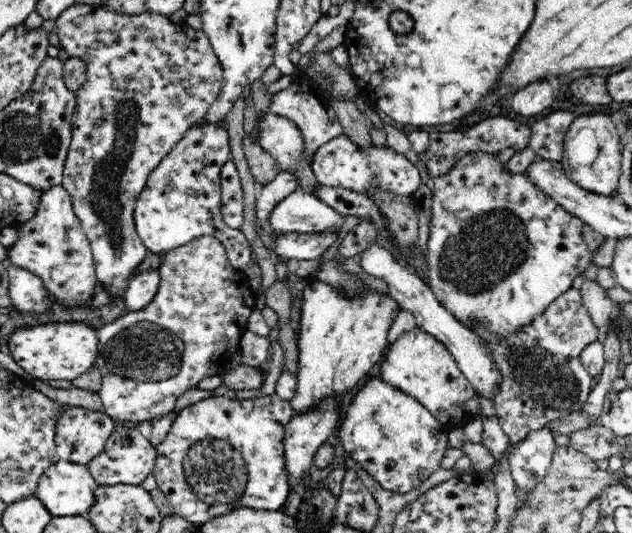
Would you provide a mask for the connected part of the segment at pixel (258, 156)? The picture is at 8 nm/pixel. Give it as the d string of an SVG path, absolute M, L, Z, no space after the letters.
M248 135L242 140L242 148L255 180L261 185L272 182L281 171L278 163L276 163L276 159L270 156L266 149L253 142Z

